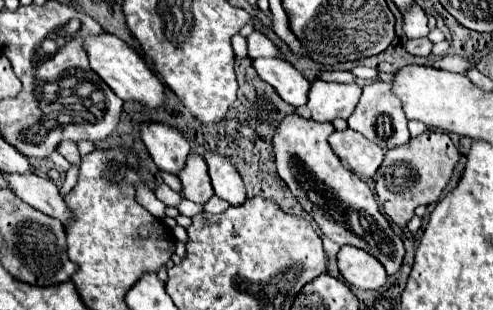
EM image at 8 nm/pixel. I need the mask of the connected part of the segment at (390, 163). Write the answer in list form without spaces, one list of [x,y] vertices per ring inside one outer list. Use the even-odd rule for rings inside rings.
[[[424,131],[422,135],[410,139],[410,143],[386,151],[386,159],[382,161],[376,179],[376,195],[382,203],[384,213],[398,225],[406,227],[412,219],[414,209],[418,205],[436,203],[440,199],[442,189],[450,181],[452,169],[458,163],[458,149],[452,143],[450,135],[442,131]]]

